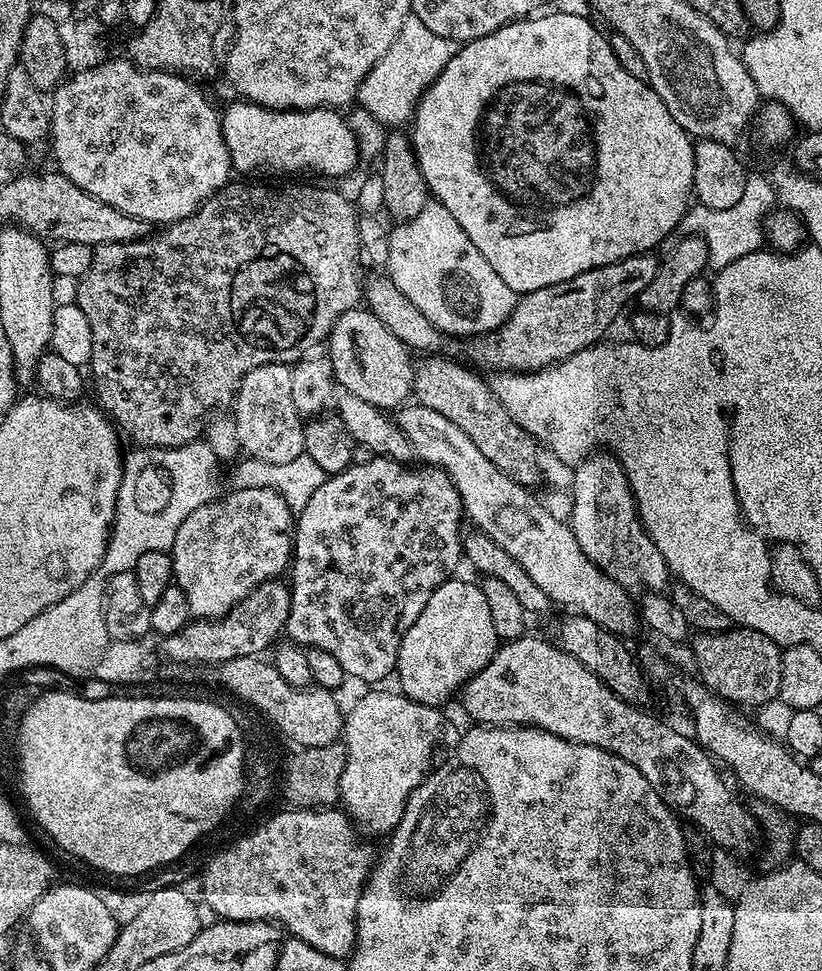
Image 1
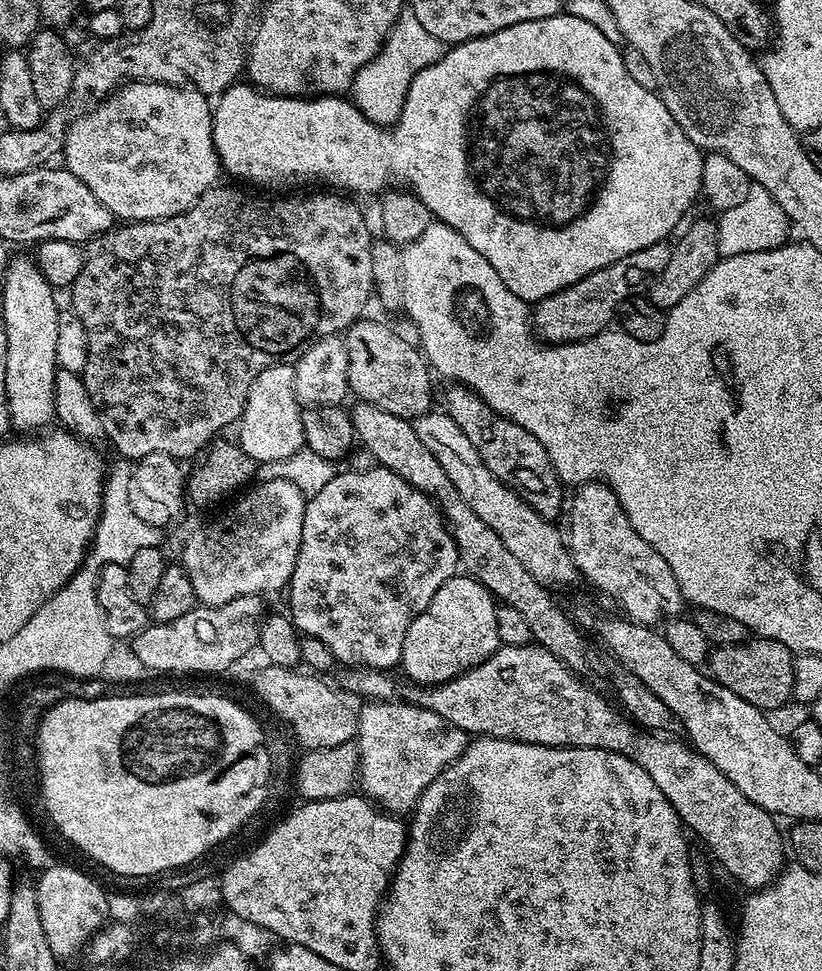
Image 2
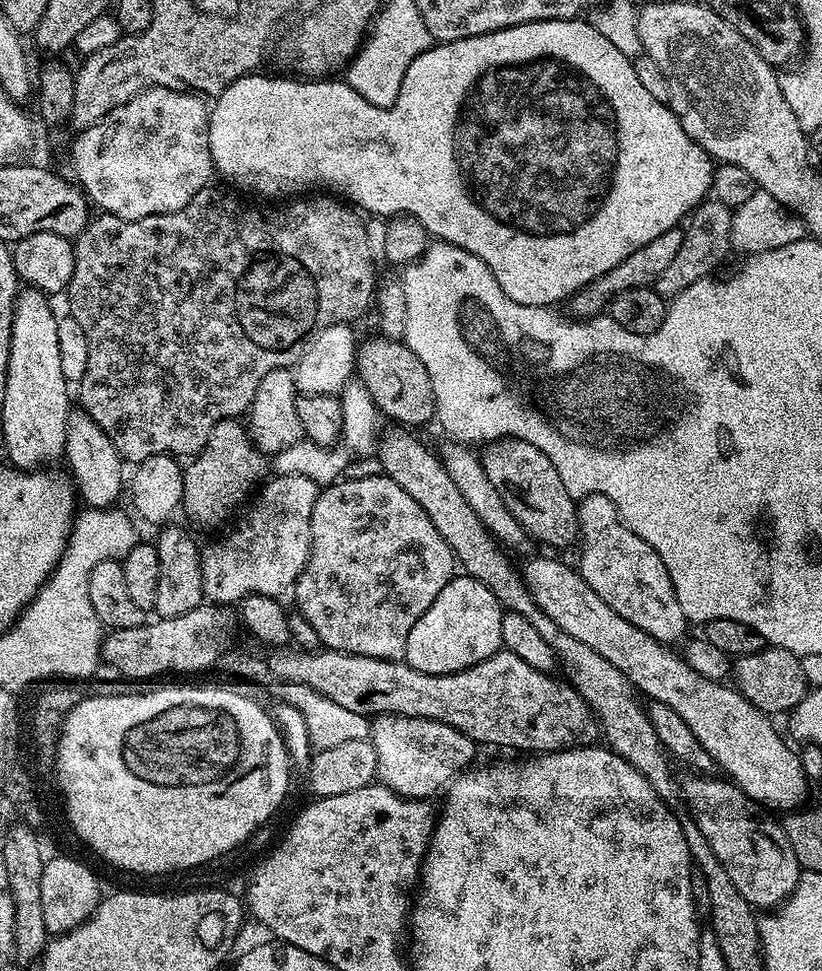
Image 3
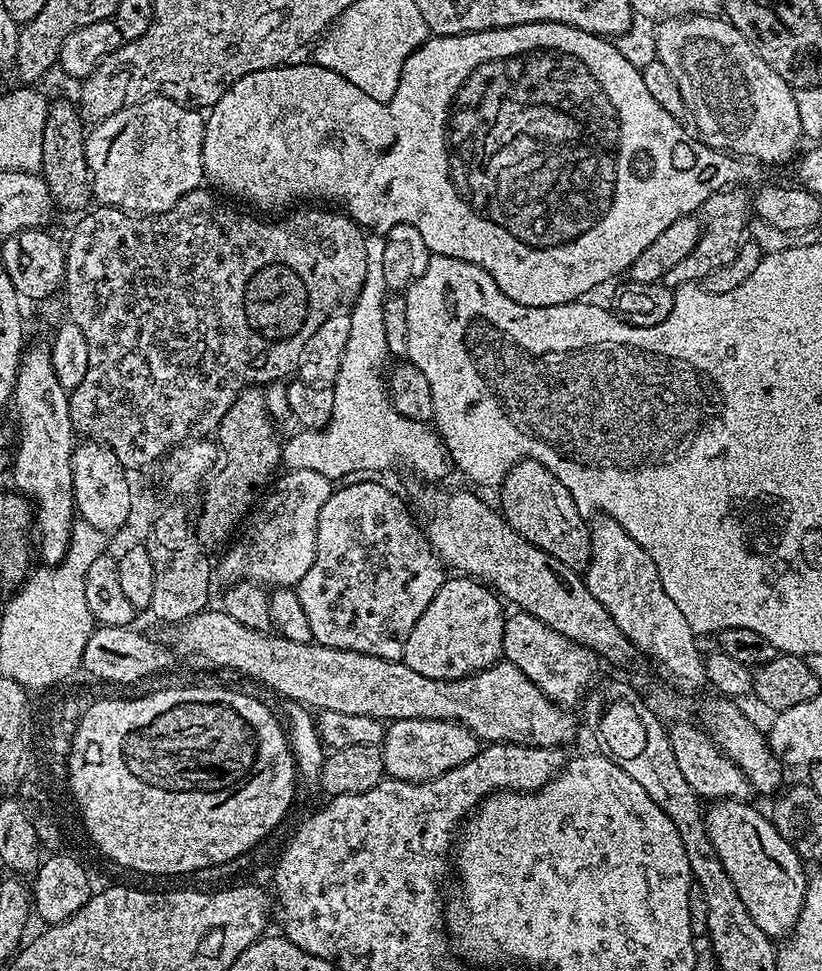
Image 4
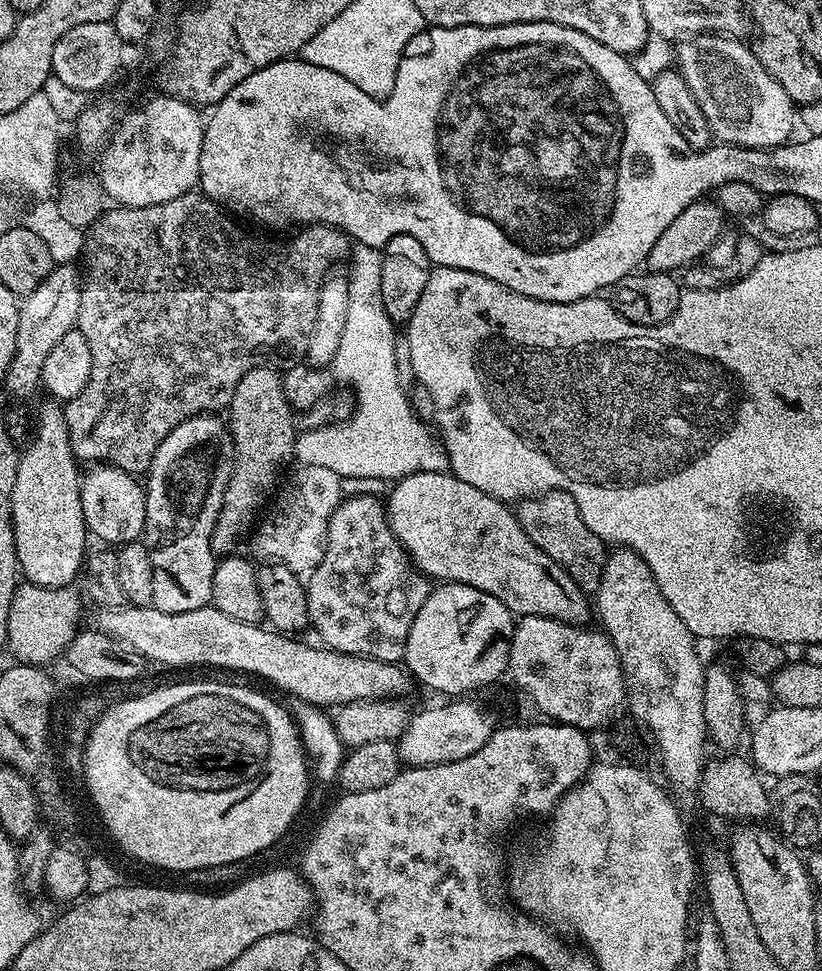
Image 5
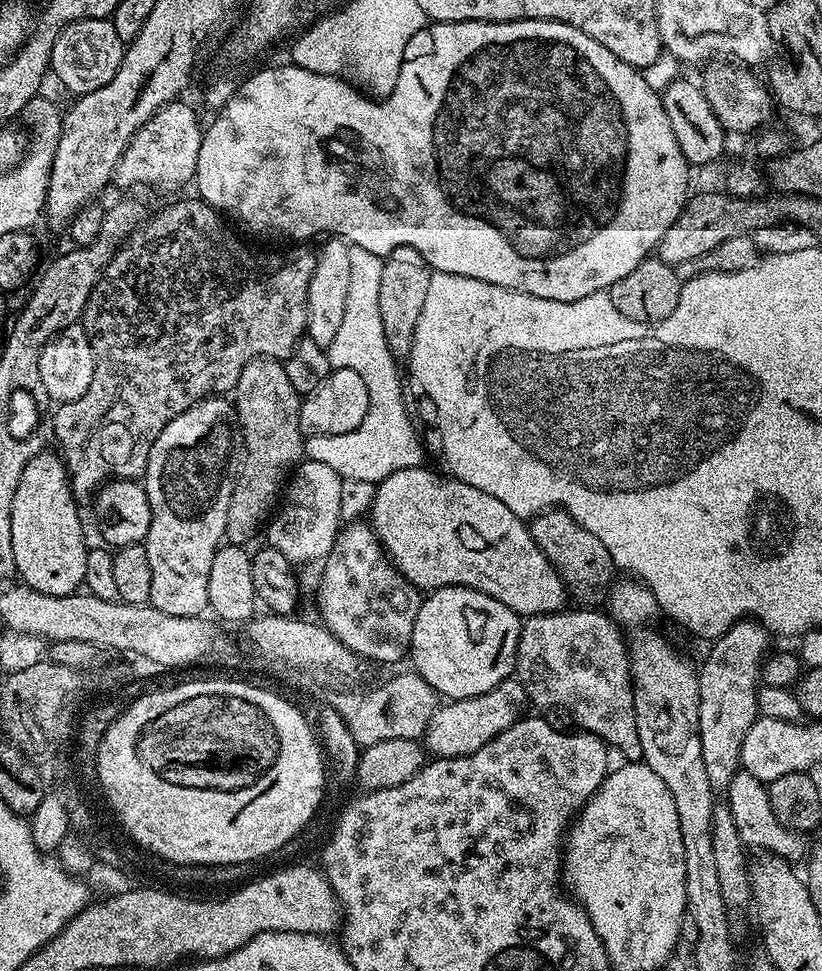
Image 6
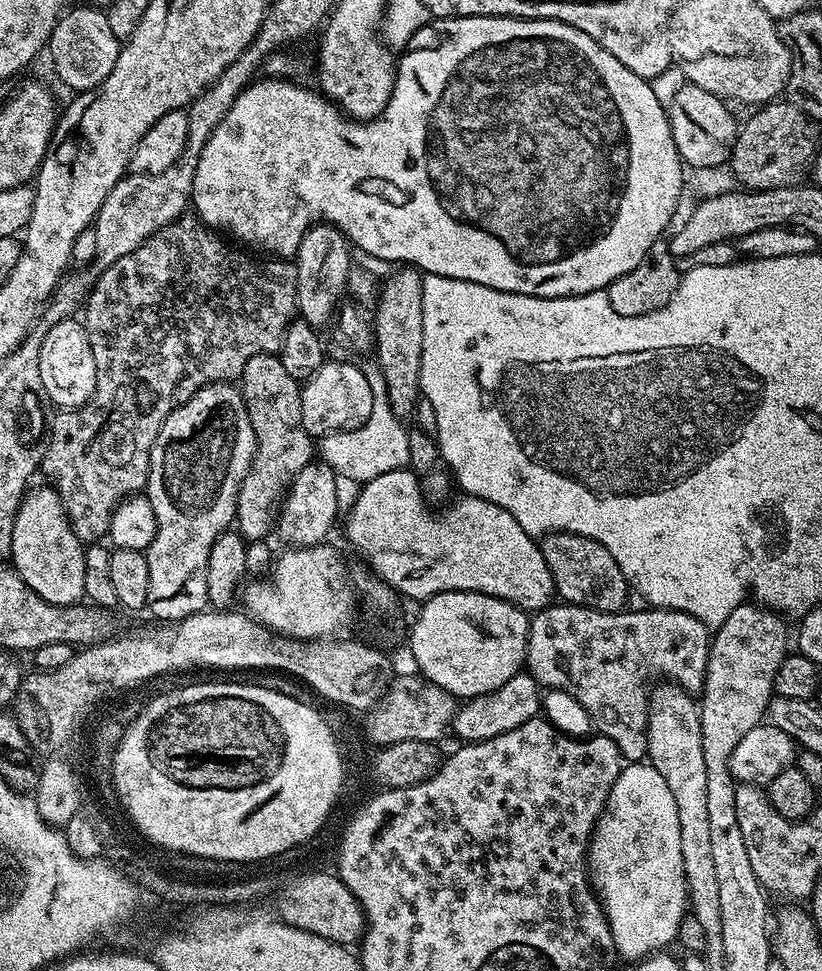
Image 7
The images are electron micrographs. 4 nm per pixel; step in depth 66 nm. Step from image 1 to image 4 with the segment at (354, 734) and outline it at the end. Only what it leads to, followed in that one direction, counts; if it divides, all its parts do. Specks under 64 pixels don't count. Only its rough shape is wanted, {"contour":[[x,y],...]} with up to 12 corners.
{"contour":[[393,720],[384,770],[433,780],[481,741],[453,720]]}

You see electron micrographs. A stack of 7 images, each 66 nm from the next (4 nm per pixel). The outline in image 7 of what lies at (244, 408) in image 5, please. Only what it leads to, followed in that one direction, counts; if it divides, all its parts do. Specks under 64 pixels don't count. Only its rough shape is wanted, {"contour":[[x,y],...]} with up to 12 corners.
{"contour":[[279,355],[246,362],[238,387],[256,435],[236,499],[245,541],[277,527],[313,463],[301,381]]}

